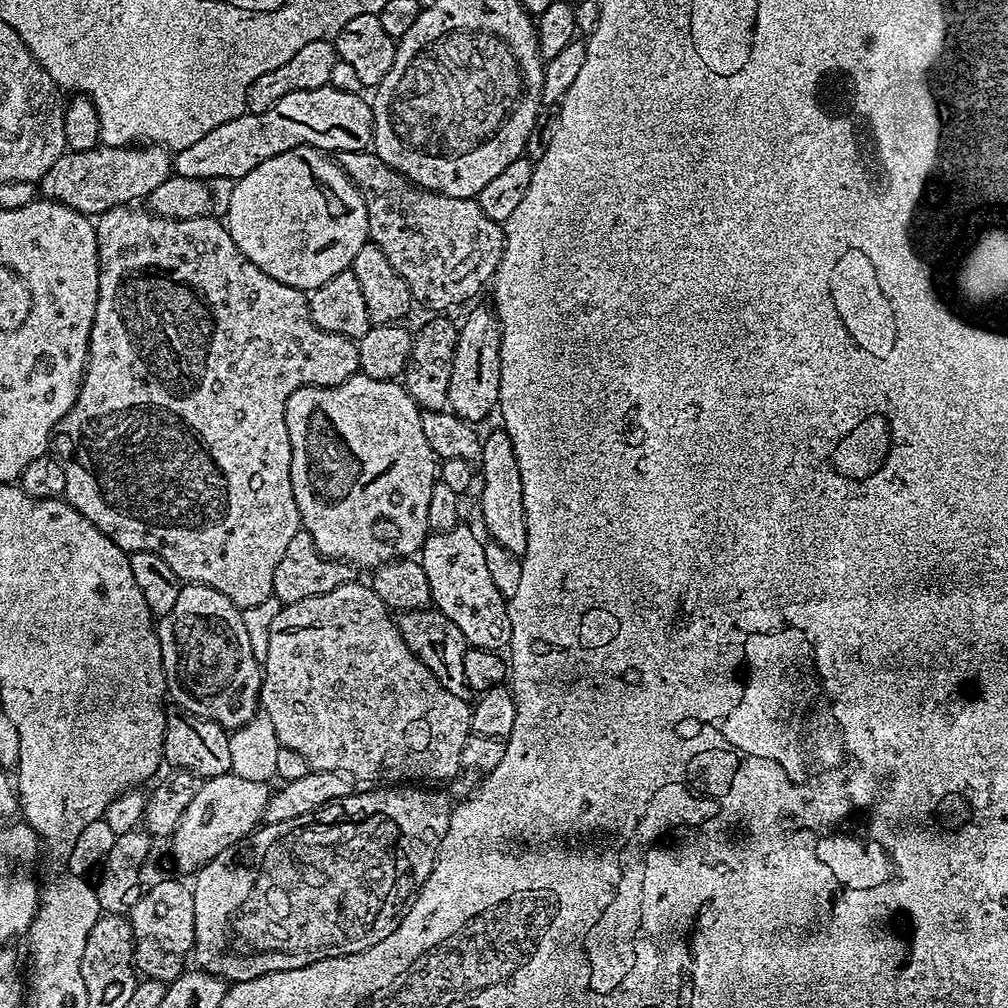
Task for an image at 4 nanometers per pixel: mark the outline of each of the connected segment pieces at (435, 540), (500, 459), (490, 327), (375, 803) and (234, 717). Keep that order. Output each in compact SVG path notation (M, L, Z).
M457 526L445 532L432 532L424 539L424 546L418 553L418 559L422 570L426 570L426 582L430 582L432 604L436 611L446 614L446 618L450 618L450 622L454 622L454 626L462 630L466 642L471 647L500 652L507 649L510 642L510 614L507 599L499 593L493 579L490 578L484 545L485 541L479 540L470 529Z
M496 430L482 440L482 454L478 461L478 488L480 484L480 516L489 532L491 543L504 547L514 557L523 557L526 550L526 510L522 506L522 478L516 465L514 446L503 430Z
M478 306L459 325L450 385L447 386L447 409L471 424L486 419L497 409L501 386L500 320L487 306Z
M424 786L377 788L380 788L377 792L353 791L351 796L338 798L305 816L283 820L277 824L265 823L245 840L240 840L234 846L222 850L218 858L206 862L206 866L202 866L200 871L195 873L196 884L191 885L194 894L194 934L196 935L194 948L197 953L204 952L203 971L228 982L239 982L275 972L298 970L302 966L310 966L316 960L349 956L358 954L362 950L370 950L370 946L378 946L382 938L386 938L401 924L412 901L419 896L420 888L426 882L426 878L430 878L440 843L448 829L454 800L444 792L427 792L424 789L427 787Z
M184 584L178 594L178 602L174 602L174 610L159 617L156 637L160 639L166 696L175 707L220 724L225 730L237 730L257 716L261 707L262 664L250 646L250 634L246 634L243 611L230 602L226 594L218 594L218 590L210 586Z

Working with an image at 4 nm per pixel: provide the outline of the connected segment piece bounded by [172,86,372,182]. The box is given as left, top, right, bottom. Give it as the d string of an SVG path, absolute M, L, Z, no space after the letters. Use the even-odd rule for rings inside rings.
M334 87L318 90L298 90L278 98L265 112L245 111L243 116L222 122L186 150L175 153L172 170L182 178L211 182L224 178L238 181L254 166L274 158L286 150L318 148L321 152L366 152L372 148L372 106L360 92L346 92Z

